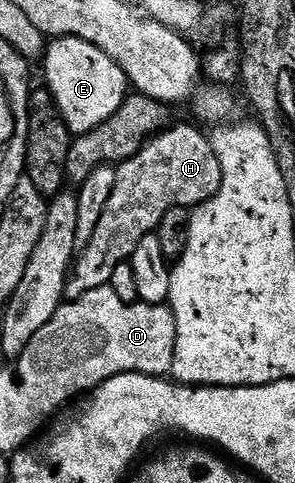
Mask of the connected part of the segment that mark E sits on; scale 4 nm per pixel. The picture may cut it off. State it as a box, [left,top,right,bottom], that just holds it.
[42,36,130,135]

